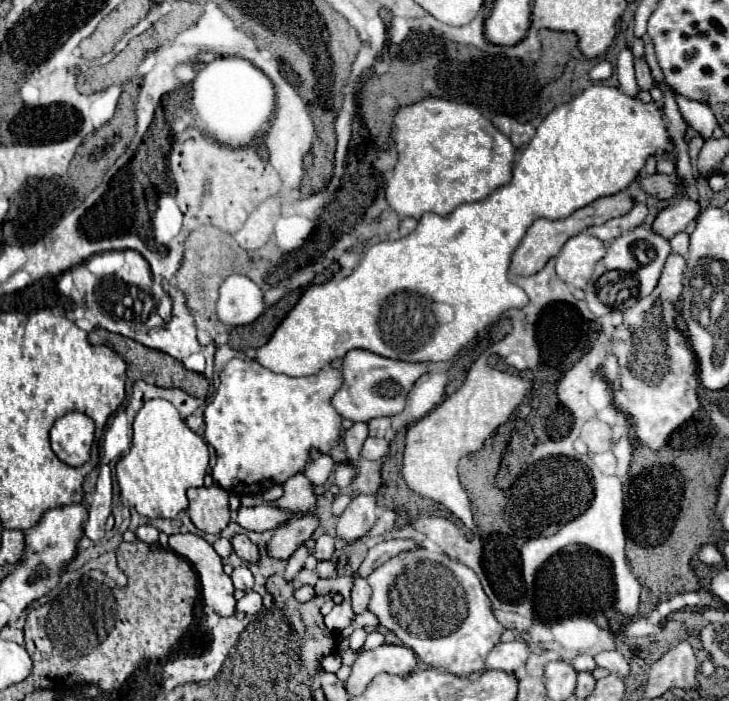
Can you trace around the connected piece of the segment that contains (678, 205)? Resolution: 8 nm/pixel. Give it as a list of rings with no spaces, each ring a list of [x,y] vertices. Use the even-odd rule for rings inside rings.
[[[679,196],[671,206],[659,212],[659,216],[653,222],[653,232],[661,234],[663,238],[673,238],[677,232],[683,232],[691,220],[695,220],[699,214],[699,202]]]

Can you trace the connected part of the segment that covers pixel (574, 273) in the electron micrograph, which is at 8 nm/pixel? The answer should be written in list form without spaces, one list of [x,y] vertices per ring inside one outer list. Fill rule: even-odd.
[[[585,232],[569,238],[557,254],[557,276],[575,288],[585,290],[595,264],[605,256],[605,244]]]

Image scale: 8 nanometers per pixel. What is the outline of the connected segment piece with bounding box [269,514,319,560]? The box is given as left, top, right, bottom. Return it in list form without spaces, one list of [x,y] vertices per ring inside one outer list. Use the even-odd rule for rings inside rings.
[[[303,514],[297,516],[283,526],[277,528],[271,544],[269,544],[269,554],[281,560],[289,560],[289,556],[305,542],[311,538],[315,528],[319,526],[319,518],[315,514]]]

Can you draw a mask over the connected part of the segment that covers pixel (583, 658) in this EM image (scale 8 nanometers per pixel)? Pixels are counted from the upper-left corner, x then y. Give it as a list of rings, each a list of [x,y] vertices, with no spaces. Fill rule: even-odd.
[[[581,654],[581,656],[575,656],[575,658],[571,660],[571,666],[573,666],[577,672],[591,672],[591,670],[595,668],[595,662],[593,662],[591,656]]]

